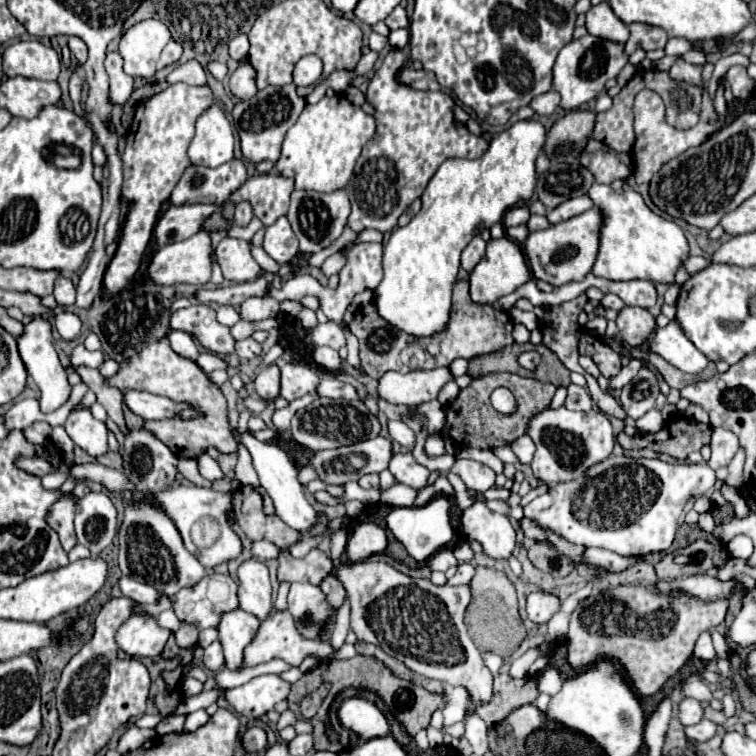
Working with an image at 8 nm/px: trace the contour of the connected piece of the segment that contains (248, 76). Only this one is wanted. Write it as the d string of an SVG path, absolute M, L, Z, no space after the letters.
M240 64L230 76L230 90L240 100L250 100L256 90L256 74L250 64Z

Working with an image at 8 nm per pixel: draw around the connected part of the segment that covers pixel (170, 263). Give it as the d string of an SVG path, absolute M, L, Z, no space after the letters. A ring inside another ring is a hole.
M198 232L188 240L158 248L146 270L148 280L160 286L180 282L208 284L212 276L210 234Z

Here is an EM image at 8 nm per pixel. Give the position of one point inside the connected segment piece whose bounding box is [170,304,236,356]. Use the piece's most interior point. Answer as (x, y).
(199, 320)

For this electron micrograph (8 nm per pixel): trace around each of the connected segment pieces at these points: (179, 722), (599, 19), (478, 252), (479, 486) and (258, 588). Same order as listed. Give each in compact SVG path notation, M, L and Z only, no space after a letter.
M182 714L182 716L168 716L168 718L164 718L164 722L160 722L160 724L156 726L156 730L158 730L158 734L182 732L182 728L184 728L184 720L186 720L184 714Z
M608 2L592 6L586 14L586 28L592 36L612 40L612 42L626 42L628 26L612 12Z
M474 236L472 242L462 250L462 268L470 274L470 270L474 270L474 266L484 258L486 252L486 242L480 236Z
M456 460L452 472L458 474L470 490L488 490L494 486L494 470L474 460Z
M258 558L244 560L238 566L238 600L240 608L254 614L258 620L266 620L272 610L272 588L270 588L270 574L268 566Z

